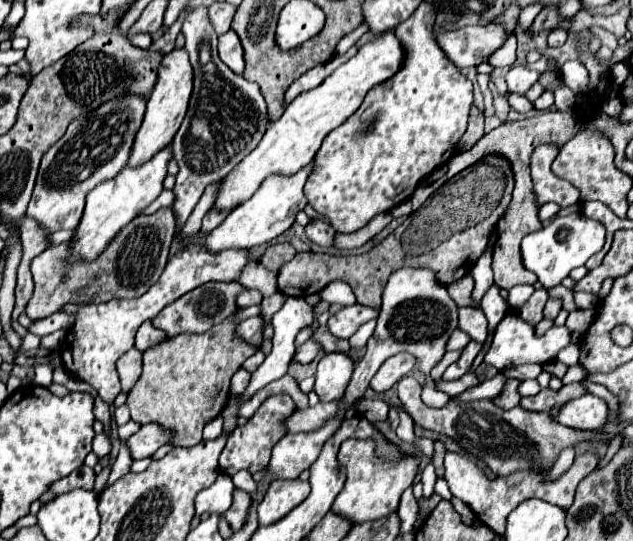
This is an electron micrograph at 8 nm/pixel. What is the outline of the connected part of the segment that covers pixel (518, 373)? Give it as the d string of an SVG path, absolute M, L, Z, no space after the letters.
M519 365L519 367L513 367L513 369L505 369L503 375L519 379L519 381L525 381L525 379L537 379L537 375L541 371L543 371L541 365Z

